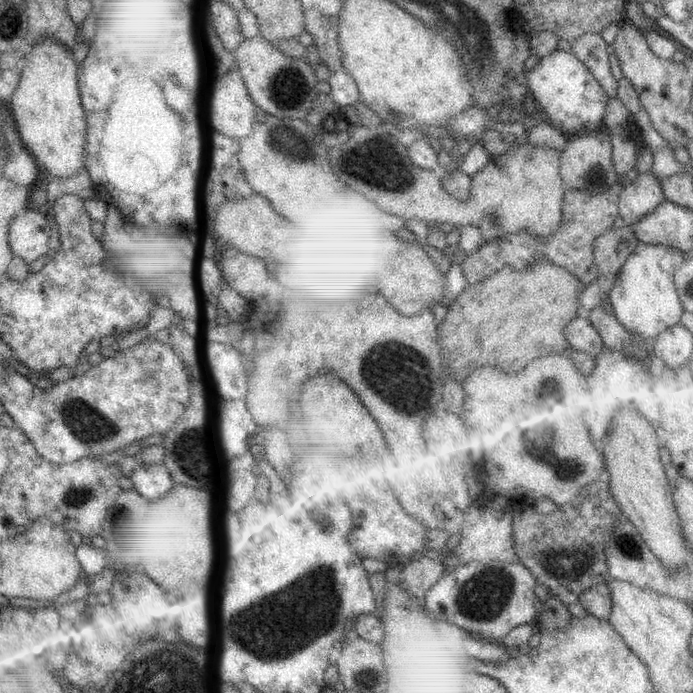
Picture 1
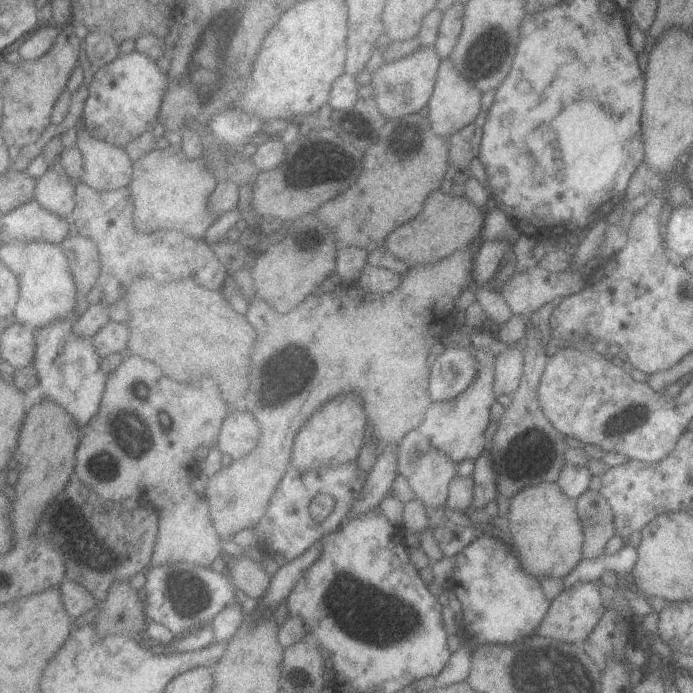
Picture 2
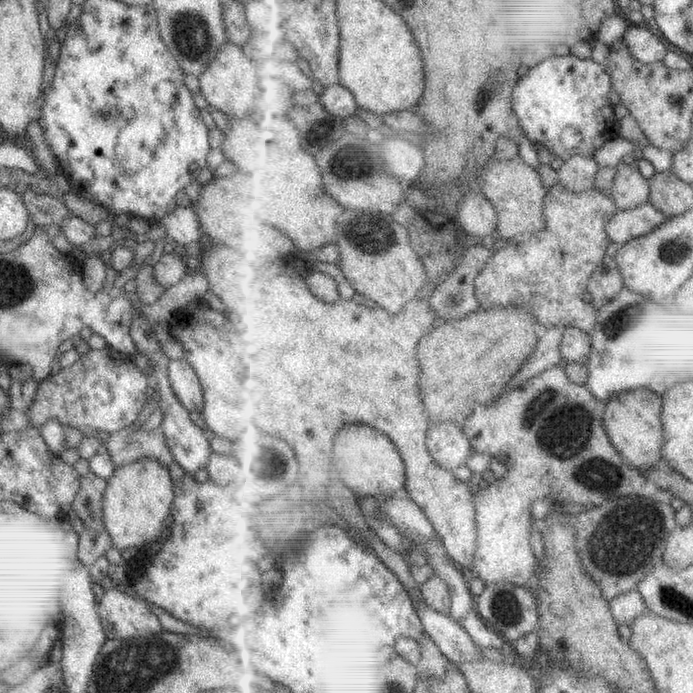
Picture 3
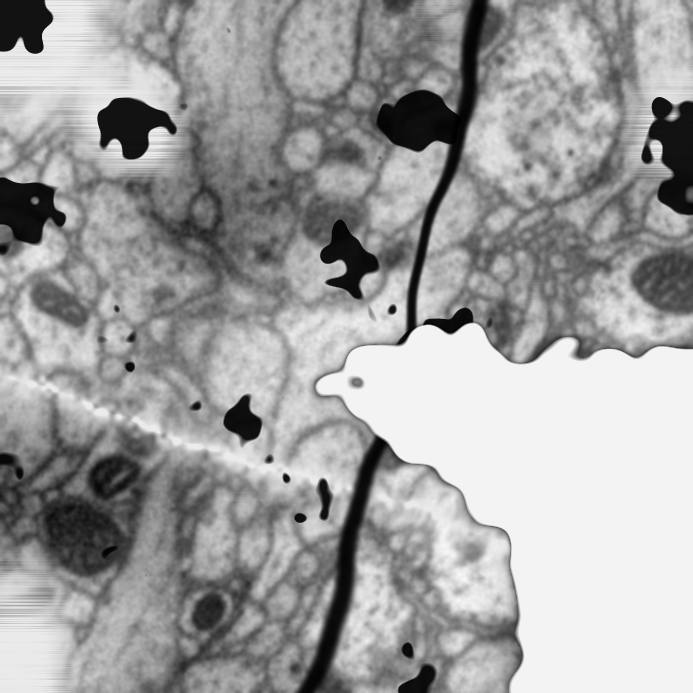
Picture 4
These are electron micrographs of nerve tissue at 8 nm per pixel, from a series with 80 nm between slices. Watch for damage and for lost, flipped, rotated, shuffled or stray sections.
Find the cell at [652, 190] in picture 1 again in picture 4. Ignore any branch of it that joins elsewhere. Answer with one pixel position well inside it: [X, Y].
[60, 174]

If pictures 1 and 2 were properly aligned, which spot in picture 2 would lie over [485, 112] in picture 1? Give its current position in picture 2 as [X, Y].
[201, 115]

